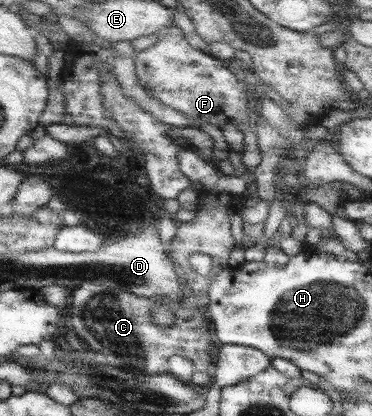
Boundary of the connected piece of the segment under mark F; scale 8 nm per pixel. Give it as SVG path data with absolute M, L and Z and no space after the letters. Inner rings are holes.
M173 24L156 32L155 36L156 43L136 53L134 62L138 83L148 89L154 99L184 115L189 127L214 125L222 129L232 125L243 129L250 124L246 108L248 87L226 68L224 61L206 51L193 49Z

